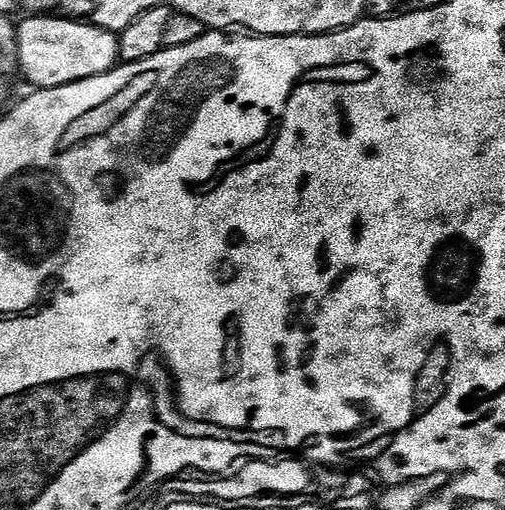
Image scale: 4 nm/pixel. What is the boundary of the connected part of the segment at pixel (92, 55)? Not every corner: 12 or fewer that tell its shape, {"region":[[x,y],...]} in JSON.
{"region":[[70,16],[18,23],[17,61],[48,90],[119,62],[116,35]]}

